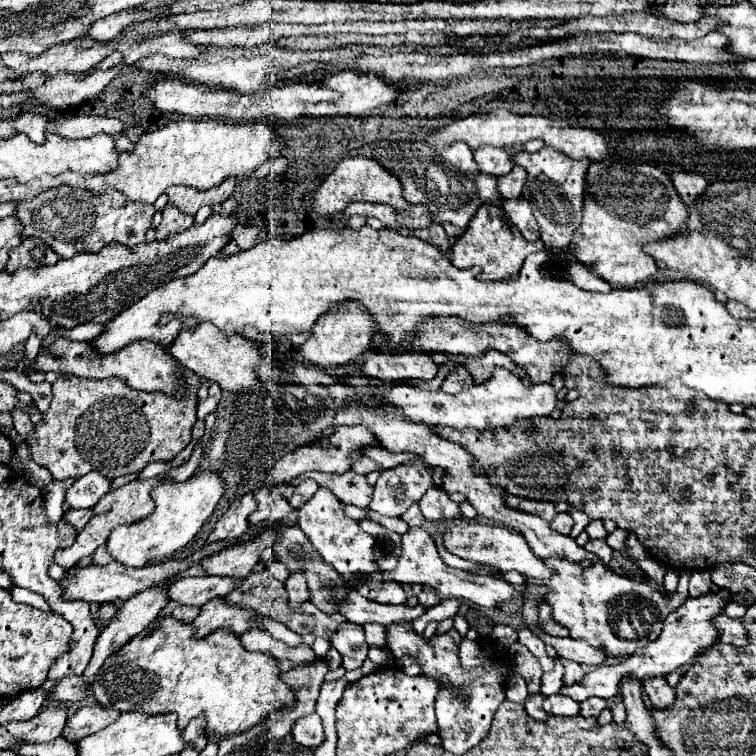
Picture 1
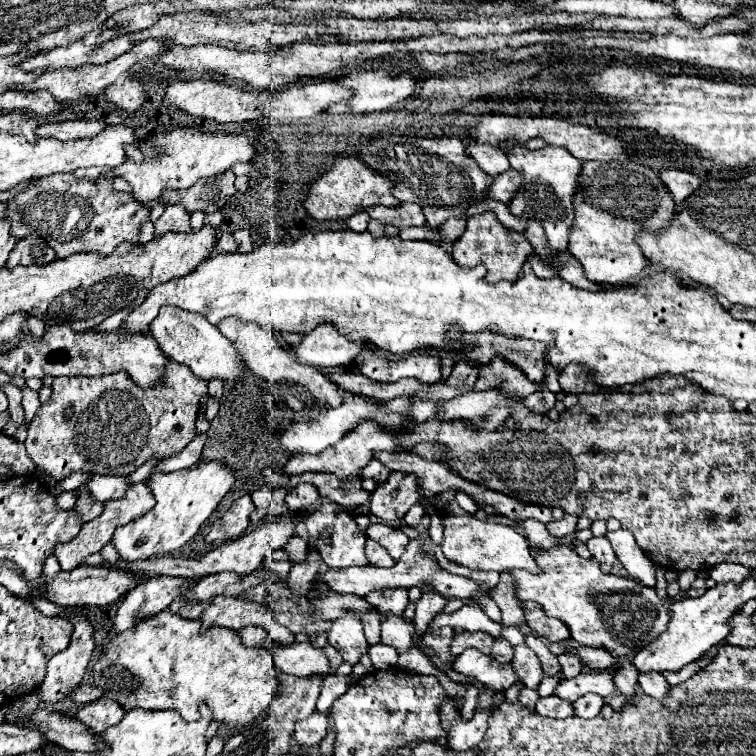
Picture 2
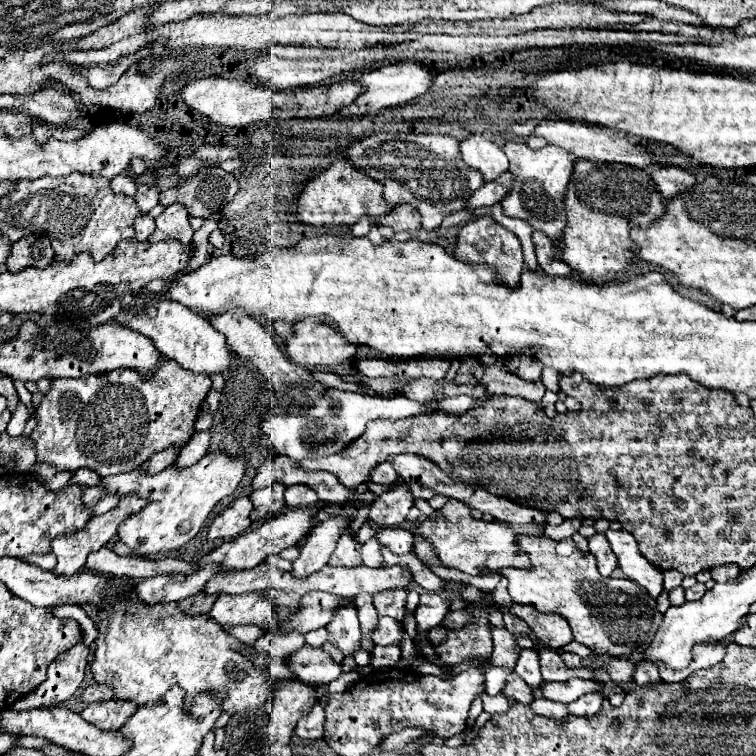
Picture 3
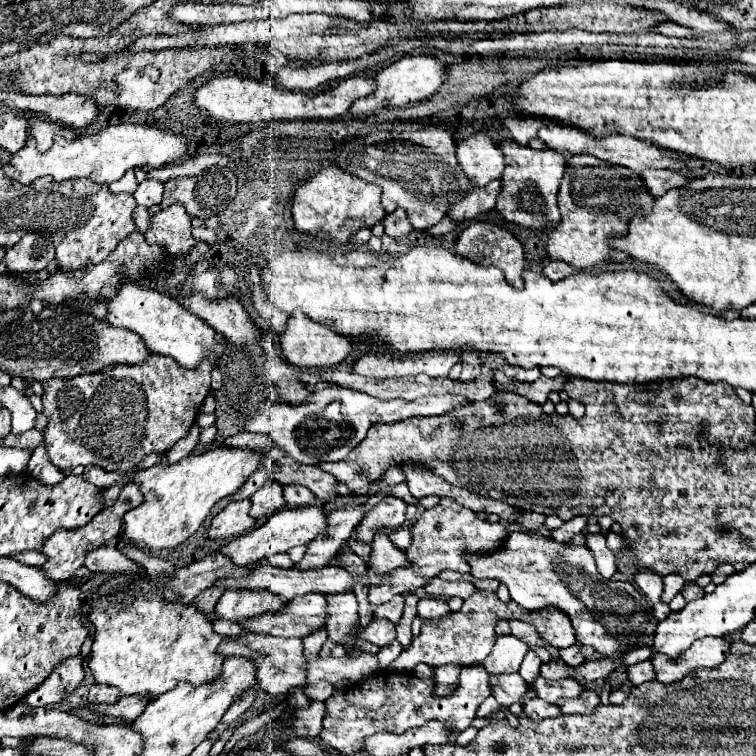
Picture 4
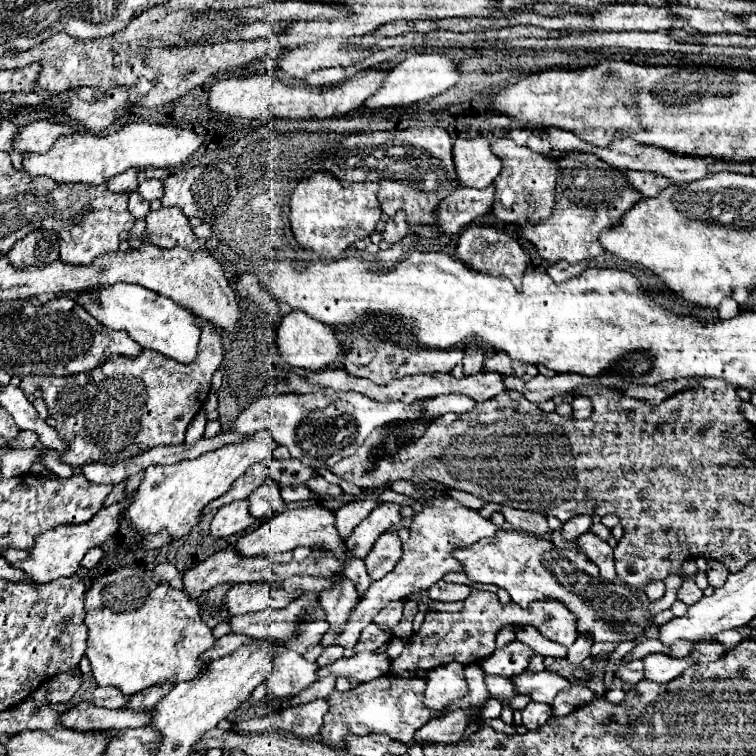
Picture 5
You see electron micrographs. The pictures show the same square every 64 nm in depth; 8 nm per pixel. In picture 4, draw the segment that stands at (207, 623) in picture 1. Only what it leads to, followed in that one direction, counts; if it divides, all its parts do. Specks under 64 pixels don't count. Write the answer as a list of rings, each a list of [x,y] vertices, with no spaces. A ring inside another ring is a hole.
[[[226,590],[220,596],[216,606],[216,616],[224,620],[238,622],[242,618],[252,618],[262,612],[272,612],[284,608],[284,598],[276,596],[274,592],[236,592]]]

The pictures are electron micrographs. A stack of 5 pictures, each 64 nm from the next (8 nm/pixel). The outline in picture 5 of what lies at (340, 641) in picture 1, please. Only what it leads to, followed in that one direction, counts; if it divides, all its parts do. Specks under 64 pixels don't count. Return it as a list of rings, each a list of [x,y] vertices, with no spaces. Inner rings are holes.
[[[348,578],[340,580],[336,588],[328,588],[328,592],[320,592],[318,596],[320,596],[320,606],[324,608],[332,628],[342,626],[348,620],[348,614],[352,612],[354,604],[360,598],[356,586]]]

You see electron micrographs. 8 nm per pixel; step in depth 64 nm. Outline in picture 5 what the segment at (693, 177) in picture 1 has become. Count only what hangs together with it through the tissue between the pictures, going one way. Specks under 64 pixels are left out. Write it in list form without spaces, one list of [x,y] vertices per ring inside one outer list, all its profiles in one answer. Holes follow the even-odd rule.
[[[624,170],[624,176],[628,180],[628,186],[634,188],[640,196],[656,196],[662,188],[672,184],[672,180],[664,176],[656,176],[652,172],[634,172],[634,170]]]

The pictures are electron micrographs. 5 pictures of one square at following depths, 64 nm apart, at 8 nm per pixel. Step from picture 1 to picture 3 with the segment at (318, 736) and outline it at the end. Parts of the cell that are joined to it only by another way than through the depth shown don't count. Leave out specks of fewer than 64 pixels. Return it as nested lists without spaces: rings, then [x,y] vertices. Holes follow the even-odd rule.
[[[317,702],[307,715],[298,720],[294,734],[302,740],[320,740],[324,734],[324,723],[324,708]]]

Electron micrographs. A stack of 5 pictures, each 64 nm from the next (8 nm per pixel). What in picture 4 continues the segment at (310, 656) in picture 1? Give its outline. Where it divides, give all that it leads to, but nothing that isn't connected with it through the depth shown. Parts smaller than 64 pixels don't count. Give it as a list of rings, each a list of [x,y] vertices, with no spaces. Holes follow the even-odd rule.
[[[216,620],[214,622],[214,632],[218,632],[220,636],[240,636],[240,634],[246,634],[238,624],[232,624],[228,620]],[[362,652],[360,656],[344,656],[344,658],[314,658],[308,660],[308,682],[318,682],[318,680],[328,680],[328,682],[338,682],[338,680],[352,680],[360,682],[366,680],[368,676],[374,676],[380,672],[382,666],[374,654]]]

